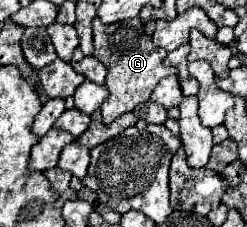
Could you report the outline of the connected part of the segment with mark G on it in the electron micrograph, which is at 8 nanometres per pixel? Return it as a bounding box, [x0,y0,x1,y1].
[92,18,175,124]

